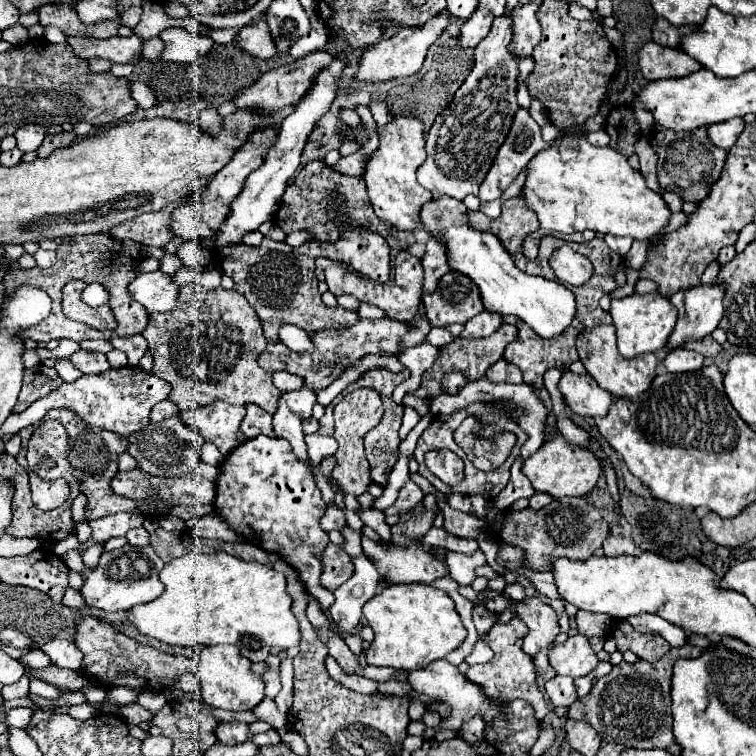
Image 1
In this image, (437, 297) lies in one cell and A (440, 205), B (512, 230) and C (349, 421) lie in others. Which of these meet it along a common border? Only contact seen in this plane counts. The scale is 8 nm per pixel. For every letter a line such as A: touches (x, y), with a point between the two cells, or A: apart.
A: touches (474, 283)
B: apart
C: apart

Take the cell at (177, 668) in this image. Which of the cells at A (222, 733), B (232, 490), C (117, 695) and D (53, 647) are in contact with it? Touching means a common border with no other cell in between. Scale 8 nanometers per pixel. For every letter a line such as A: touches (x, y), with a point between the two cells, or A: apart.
A: apart
B: apart
C: touches (127, 686)
D: touches (80, 651)

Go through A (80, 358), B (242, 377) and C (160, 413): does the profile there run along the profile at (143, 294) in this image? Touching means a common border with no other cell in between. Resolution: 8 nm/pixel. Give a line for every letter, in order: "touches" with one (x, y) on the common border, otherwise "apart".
A: apart
B: touches (172, 310)
C: apart

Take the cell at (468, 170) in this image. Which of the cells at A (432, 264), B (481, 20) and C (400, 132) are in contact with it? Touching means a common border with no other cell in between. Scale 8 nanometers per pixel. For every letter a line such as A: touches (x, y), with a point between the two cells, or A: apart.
A: apart
B: touches (486, 34)
C: touches (421, 165)

